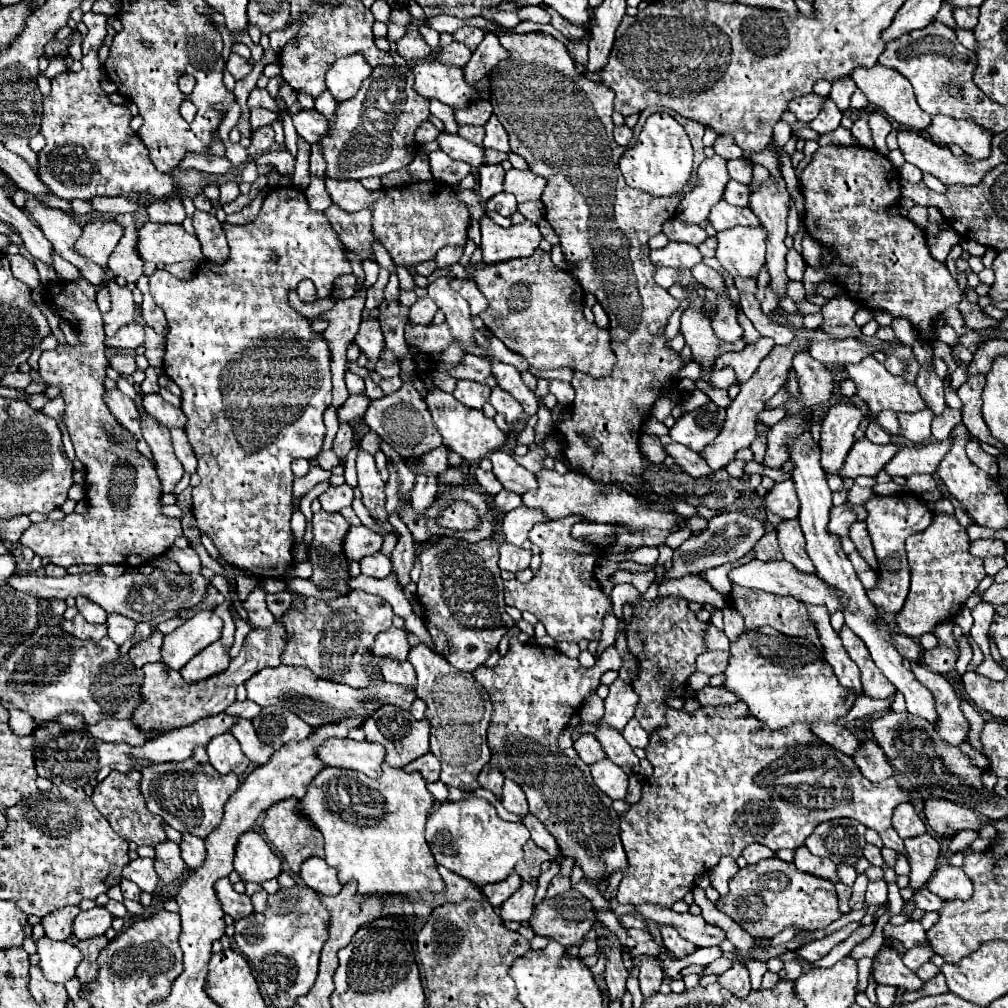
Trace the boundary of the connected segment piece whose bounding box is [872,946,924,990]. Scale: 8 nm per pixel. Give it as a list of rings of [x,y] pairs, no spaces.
[[[882,946],[876,954],[874,966],[872,966],[872,980],[876,984],[888,984],[888,986],[900,986],[906,990],[918,990],[924,986],[924,982],[904,966],[898,952],[890,946]]]

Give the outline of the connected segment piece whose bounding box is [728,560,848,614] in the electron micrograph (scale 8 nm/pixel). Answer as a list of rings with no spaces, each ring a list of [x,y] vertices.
[[[752,560],[750,564],[744,564],[740,568],[734,568],[728,574],[730,582],[746,586],[746,588],[758,588],[764,592],[780,594],[780,596],[792,596],[804,604],[812,606],[824,606],[828,614],[834,612],[844,612],[848,608],[848,598],[840,594],[840,590],[832,590],[832,586],[824,584],[824,580],[816,578],[816,574],[800,574],[790,562],[786,560],[774,560],[774,562],[762,562],[762,560]]]

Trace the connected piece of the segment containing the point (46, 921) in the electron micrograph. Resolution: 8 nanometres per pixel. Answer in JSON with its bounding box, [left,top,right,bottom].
[42,906,78,940]

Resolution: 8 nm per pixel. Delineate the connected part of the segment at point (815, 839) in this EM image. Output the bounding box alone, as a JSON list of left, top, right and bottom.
[806,818,866,864]

